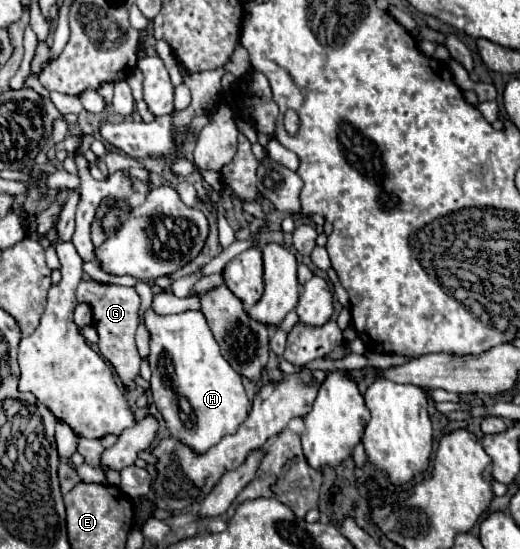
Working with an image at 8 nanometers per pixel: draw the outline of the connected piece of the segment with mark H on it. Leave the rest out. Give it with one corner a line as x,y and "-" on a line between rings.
153,309
145,313
145,325
151,335
151,397
157,407
157,411
163,415
165,429
171,437
179,439
181,443
189,445
197,455
209,451
213,445
217,445
225,435
233,435
239,425
245,421
249,413
249,399
243,389
241,375
233,371
233,367
223,359
219,353
219,345
213,339
213,333
205,321
205,315
201,311
185,311
177,315
157,315

